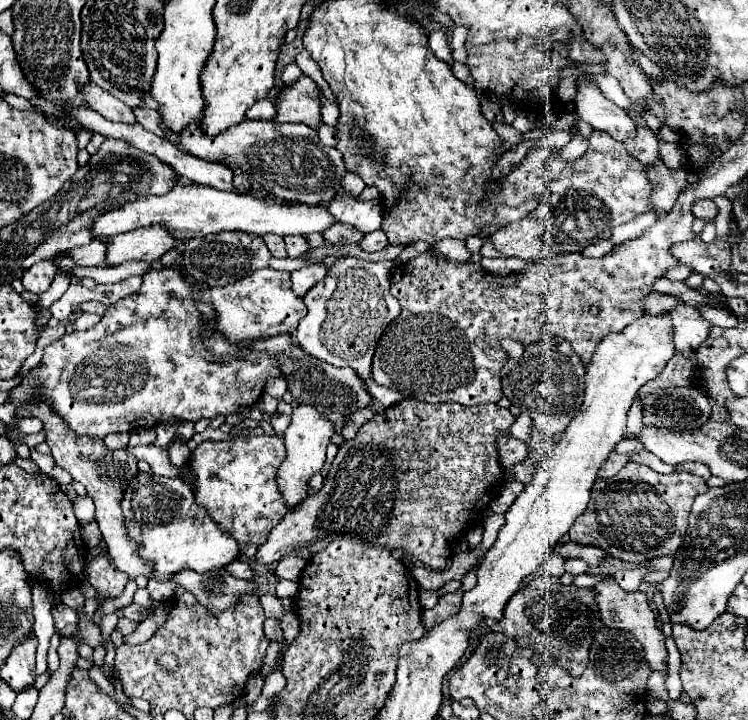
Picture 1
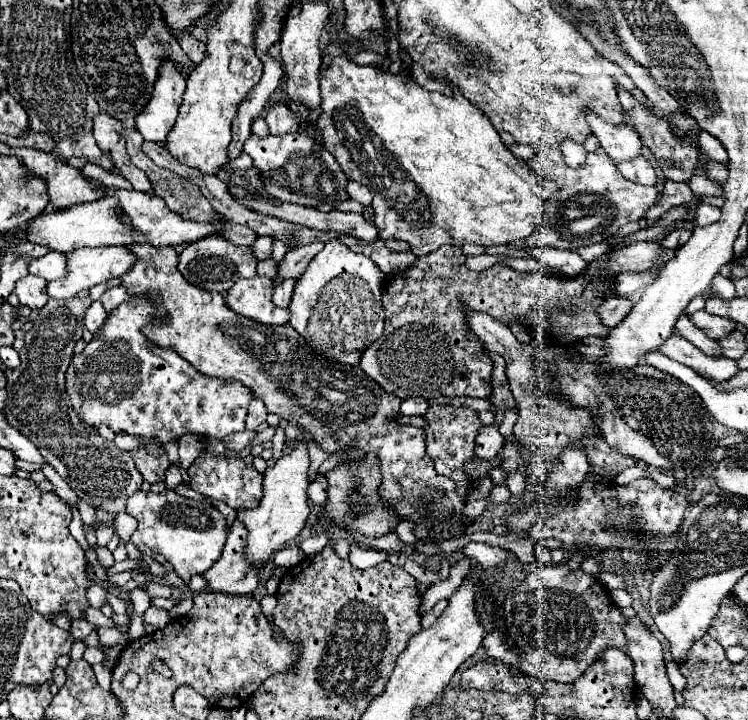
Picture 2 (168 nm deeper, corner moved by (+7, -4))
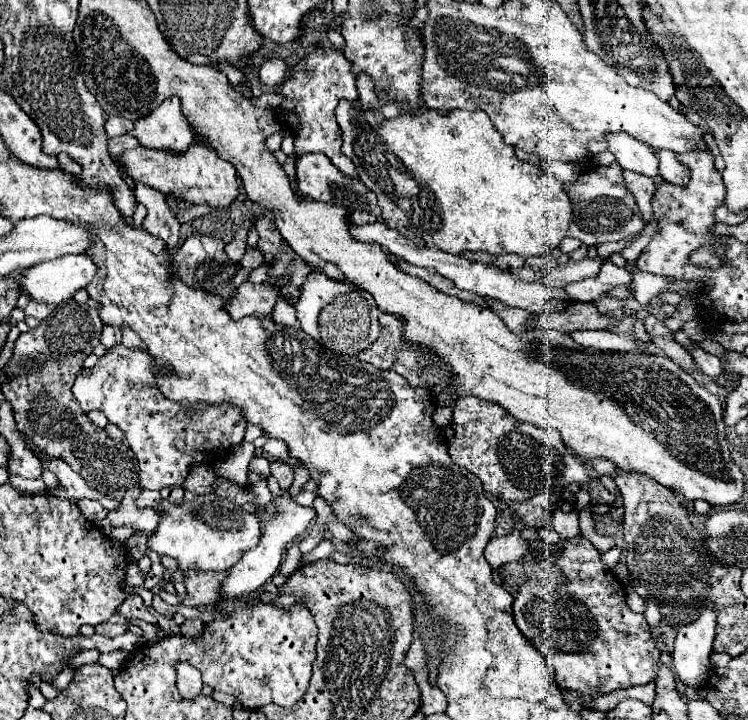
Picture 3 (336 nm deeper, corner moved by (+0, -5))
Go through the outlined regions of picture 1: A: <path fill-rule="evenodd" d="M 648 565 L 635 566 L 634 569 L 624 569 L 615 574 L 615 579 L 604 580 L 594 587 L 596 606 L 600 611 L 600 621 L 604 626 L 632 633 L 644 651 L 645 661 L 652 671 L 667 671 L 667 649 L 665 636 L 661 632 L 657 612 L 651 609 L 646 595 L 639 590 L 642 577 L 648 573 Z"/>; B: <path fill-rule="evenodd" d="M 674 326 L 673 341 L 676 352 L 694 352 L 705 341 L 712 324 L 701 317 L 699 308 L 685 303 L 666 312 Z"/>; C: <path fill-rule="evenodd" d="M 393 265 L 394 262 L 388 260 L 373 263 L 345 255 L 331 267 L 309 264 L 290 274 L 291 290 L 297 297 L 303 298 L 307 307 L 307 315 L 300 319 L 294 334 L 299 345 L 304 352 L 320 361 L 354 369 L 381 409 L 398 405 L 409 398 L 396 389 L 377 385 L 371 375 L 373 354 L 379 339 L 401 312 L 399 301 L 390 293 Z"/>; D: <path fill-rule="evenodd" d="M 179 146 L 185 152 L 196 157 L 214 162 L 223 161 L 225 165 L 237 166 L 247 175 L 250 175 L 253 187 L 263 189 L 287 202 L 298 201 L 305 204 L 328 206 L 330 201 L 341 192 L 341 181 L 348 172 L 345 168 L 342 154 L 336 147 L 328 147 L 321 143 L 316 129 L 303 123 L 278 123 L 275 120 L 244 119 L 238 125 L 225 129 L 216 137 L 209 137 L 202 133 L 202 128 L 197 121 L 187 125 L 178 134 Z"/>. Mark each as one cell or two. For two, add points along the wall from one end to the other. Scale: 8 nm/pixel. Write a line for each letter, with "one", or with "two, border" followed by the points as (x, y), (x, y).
A: two, border (615, 579), (626, 591), (638, 590)
B: one
C: two, border (328, 267), (326, 274), (301, 297)
D: one

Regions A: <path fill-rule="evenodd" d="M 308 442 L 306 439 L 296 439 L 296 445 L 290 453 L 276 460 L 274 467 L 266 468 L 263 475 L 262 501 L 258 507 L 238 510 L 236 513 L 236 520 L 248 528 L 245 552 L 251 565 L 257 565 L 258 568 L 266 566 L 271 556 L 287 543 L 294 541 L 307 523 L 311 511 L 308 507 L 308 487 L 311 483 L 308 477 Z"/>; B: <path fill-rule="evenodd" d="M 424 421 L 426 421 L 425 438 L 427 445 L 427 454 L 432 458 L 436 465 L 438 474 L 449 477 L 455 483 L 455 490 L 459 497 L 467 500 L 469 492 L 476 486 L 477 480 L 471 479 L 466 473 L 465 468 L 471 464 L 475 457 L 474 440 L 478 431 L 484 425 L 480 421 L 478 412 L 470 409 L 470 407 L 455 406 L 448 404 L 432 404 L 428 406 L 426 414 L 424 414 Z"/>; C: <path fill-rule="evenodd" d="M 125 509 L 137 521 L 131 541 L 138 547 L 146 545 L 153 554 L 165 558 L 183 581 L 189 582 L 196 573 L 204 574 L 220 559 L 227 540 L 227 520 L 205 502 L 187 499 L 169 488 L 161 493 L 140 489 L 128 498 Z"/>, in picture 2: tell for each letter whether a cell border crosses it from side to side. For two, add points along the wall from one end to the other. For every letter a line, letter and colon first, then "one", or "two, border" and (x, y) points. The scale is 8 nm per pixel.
A: one
B: one
C: one

